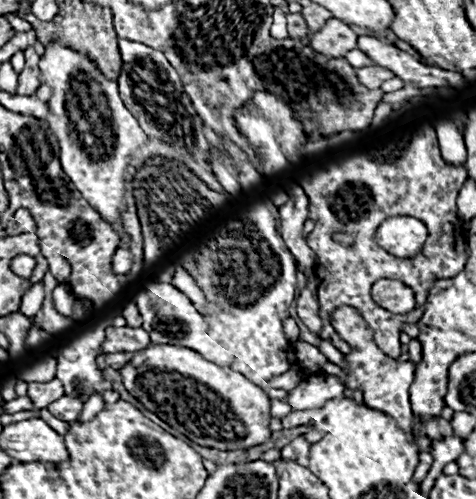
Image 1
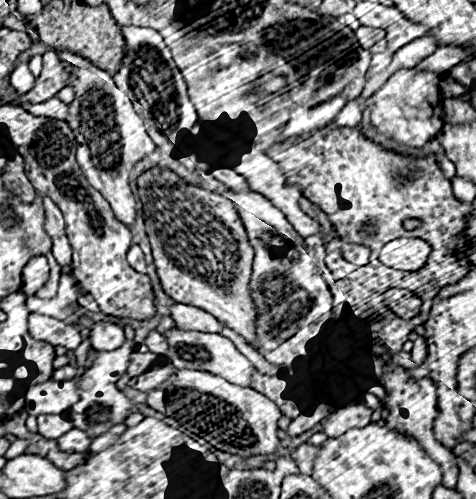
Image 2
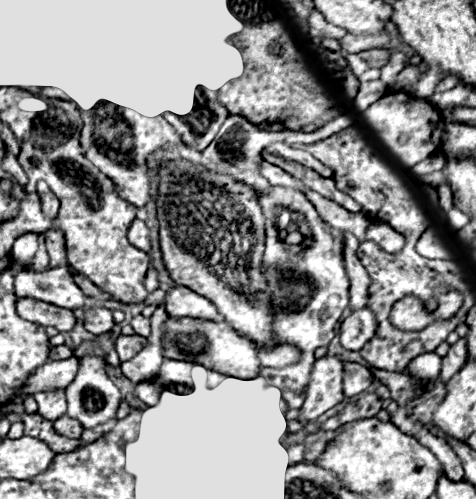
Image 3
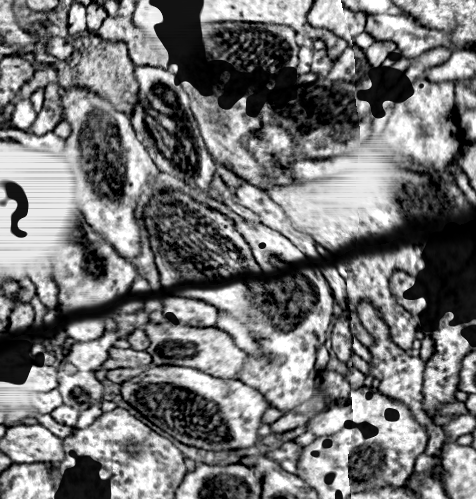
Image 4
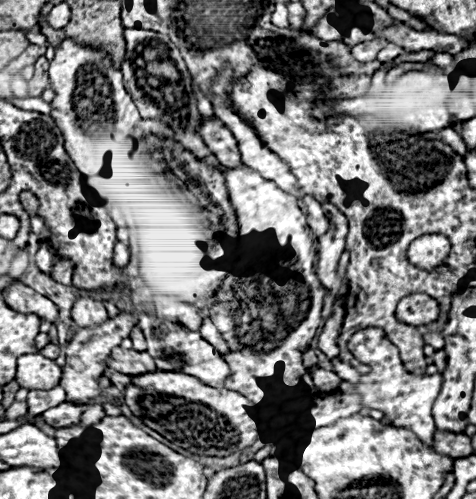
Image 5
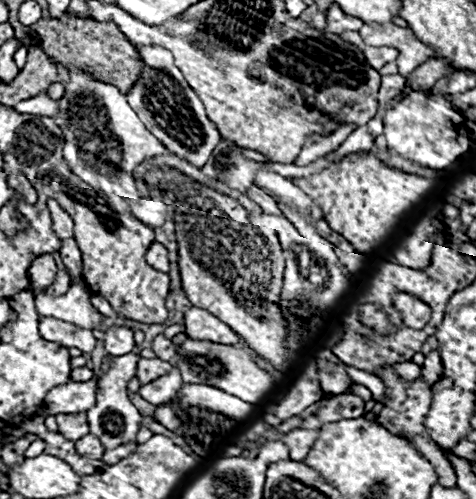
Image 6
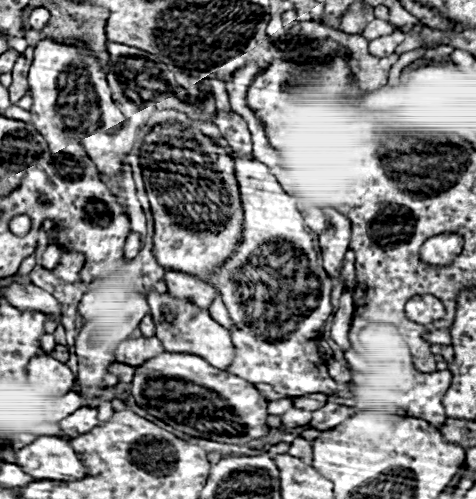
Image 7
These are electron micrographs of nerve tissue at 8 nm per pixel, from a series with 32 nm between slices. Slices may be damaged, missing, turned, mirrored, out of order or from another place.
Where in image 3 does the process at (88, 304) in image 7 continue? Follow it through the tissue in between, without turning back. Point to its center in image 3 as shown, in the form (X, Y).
(98, 322)

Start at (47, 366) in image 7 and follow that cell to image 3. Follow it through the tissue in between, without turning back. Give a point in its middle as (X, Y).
(56, 375)

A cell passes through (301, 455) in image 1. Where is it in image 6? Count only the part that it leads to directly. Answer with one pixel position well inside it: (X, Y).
(299, 441)

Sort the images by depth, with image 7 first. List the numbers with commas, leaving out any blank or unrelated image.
7, 5, 1, 4, 2, 6, 3

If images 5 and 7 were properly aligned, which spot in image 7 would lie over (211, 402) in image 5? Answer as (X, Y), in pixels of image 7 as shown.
(217, 387)

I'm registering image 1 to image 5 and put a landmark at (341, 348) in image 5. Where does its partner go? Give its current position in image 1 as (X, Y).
(320, 320)

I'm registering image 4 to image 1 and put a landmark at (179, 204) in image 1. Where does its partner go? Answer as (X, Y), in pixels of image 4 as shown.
(184, 228)

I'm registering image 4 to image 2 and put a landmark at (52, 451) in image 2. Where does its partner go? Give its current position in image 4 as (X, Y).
(47, 422)

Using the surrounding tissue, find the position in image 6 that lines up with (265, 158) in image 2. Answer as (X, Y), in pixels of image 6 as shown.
(286, 182)

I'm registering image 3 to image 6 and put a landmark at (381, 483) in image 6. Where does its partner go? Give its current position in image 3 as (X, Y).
(389, 481)

